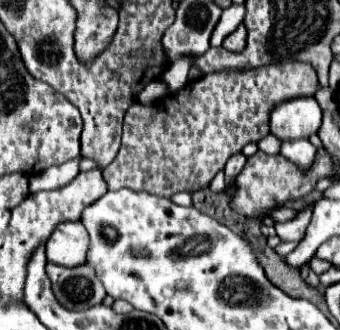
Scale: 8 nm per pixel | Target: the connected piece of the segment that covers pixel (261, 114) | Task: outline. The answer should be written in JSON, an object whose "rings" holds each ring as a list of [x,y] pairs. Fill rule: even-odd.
{"rings":[[[288,62],[278,66],[264,66],[258,70],[202,76],[194,82],[188,82],[186,88],[182,88],[180,92],[170,94],[156,104],[134,102],[124,116],[122,148],[118,156],[110,162],[110,166],[104,168],[104,182],[108,184],[108,190],[132,188],[136,192],[146,190],[156,196],[168,198],[178,192],[198,192],[200,188],[210,184],[210,180],[220,168],[224,168],[230,154],[240,152],[248,142],[258,142],[266,134],[270,134],[272,108],[292,98],[314,96],[318,88],[320,82],[310,64]]]}

